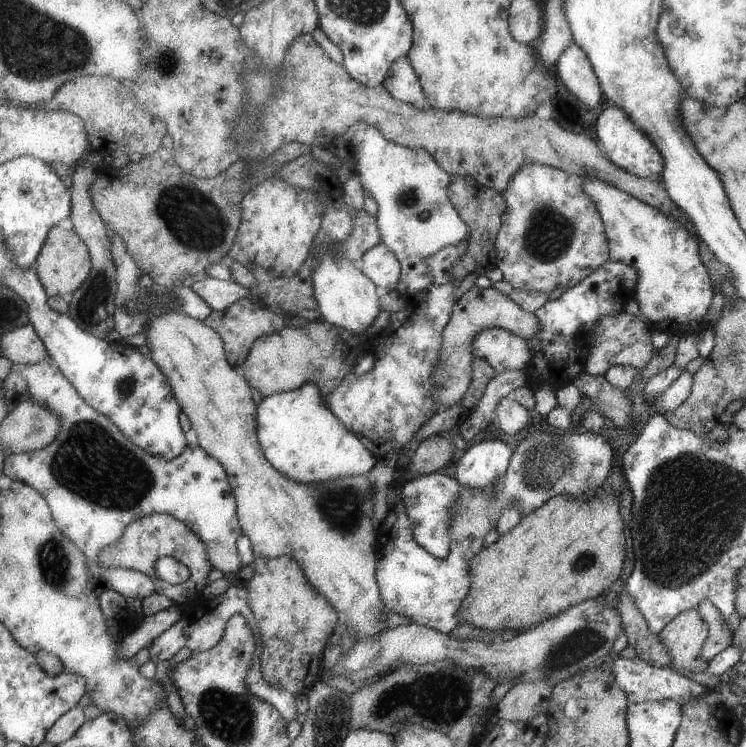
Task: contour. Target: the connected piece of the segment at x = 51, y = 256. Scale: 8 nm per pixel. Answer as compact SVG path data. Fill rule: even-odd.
M66 223L51 228L46 234L41 252L33 262L34 271L47 297L62 295L66 292L73 293L89 276L91 265L89 248L85 240L80 239L79 235L75 234L75 231Z

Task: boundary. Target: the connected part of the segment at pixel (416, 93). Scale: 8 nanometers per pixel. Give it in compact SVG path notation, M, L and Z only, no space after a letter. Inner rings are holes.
M406 56L394 60L381 84L393 99L421 111L429 108L419 79Z

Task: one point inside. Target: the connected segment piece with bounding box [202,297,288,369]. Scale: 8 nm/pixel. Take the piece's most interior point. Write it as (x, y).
(239, 324)

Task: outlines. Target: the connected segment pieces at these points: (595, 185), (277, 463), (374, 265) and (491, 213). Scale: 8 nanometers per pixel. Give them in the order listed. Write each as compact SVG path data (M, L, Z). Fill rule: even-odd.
M585 177L583 188L603 219L609 243L609 260L628 264L635 269L637 282L632 298L647 322L664 327L675 322L677 326L685 326L687 332L702 332L706 327L703 316L711 302L713 290L699 256L702 245L697 242L696 236L677 219L664 215L655 207L598 178Z
M315 383L262 397L255 409L258 443L279 474L300 483L365 475L375 464L363 442L330 411Z
M381 241L362 254L359 265L362 273L375 286L380 286L385 292L395 288L400 277L401 263Z
M453 175L446 189L455 210L469 227L466 253L463 253L463 256L454 264L454 280L460 282L467 274L477 270L477 268L481 269L480 274L483 275L487 270L495 267L494 240L502 226L501 216L505 212L506 204L503 194L499 191L479 185L471 177L465 175Z

